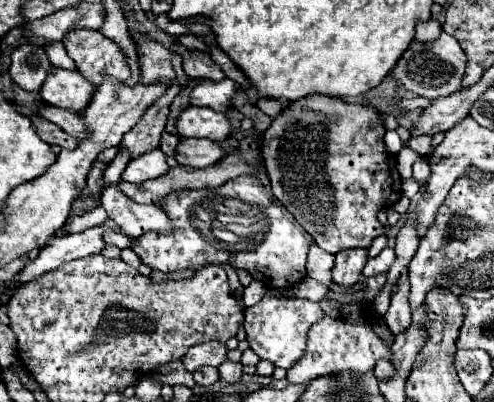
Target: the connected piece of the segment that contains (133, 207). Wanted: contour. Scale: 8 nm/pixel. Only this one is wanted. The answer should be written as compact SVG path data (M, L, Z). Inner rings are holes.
M116 184L102 192L102 206L108 218L114 220L130 238L138 238L148 230L170 230L170 220L166 218L164 210L158 206L132 202L116 188Z

